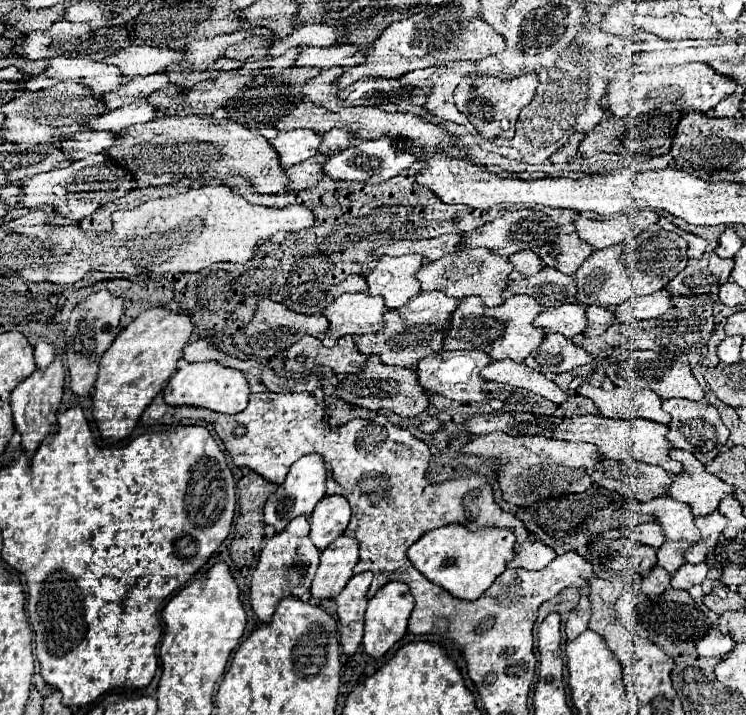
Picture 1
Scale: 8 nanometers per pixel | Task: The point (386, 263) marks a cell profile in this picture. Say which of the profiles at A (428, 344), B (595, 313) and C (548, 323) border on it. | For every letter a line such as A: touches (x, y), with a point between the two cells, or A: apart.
A: touches (405, 303)
B: apart
C: apart

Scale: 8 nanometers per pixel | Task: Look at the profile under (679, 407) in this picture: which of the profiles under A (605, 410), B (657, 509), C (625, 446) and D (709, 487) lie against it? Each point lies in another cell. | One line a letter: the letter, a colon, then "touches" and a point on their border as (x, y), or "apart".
A: touches (666, 411)
B: apart
C: touches (667, 437)
D: touches (689, 452)

